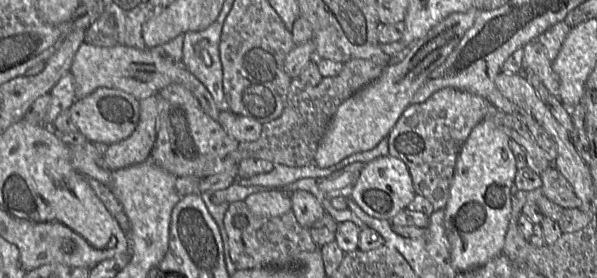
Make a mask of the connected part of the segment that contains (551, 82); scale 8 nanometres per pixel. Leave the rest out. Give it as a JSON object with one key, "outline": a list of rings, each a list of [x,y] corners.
{"outline":[[[565,20],[560,21],[522,47],[523,70],[535,74],[548,92],[557,98],[560,81],[552,63],[570,29]]]}

